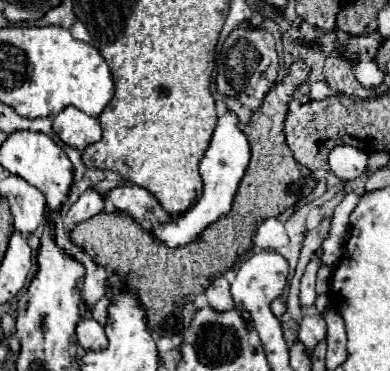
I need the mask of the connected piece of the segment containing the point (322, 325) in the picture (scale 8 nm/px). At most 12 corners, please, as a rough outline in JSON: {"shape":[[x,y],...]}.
{"shape":[[322,314],[304,316],[298,338],[308,350],[326,338]]}

